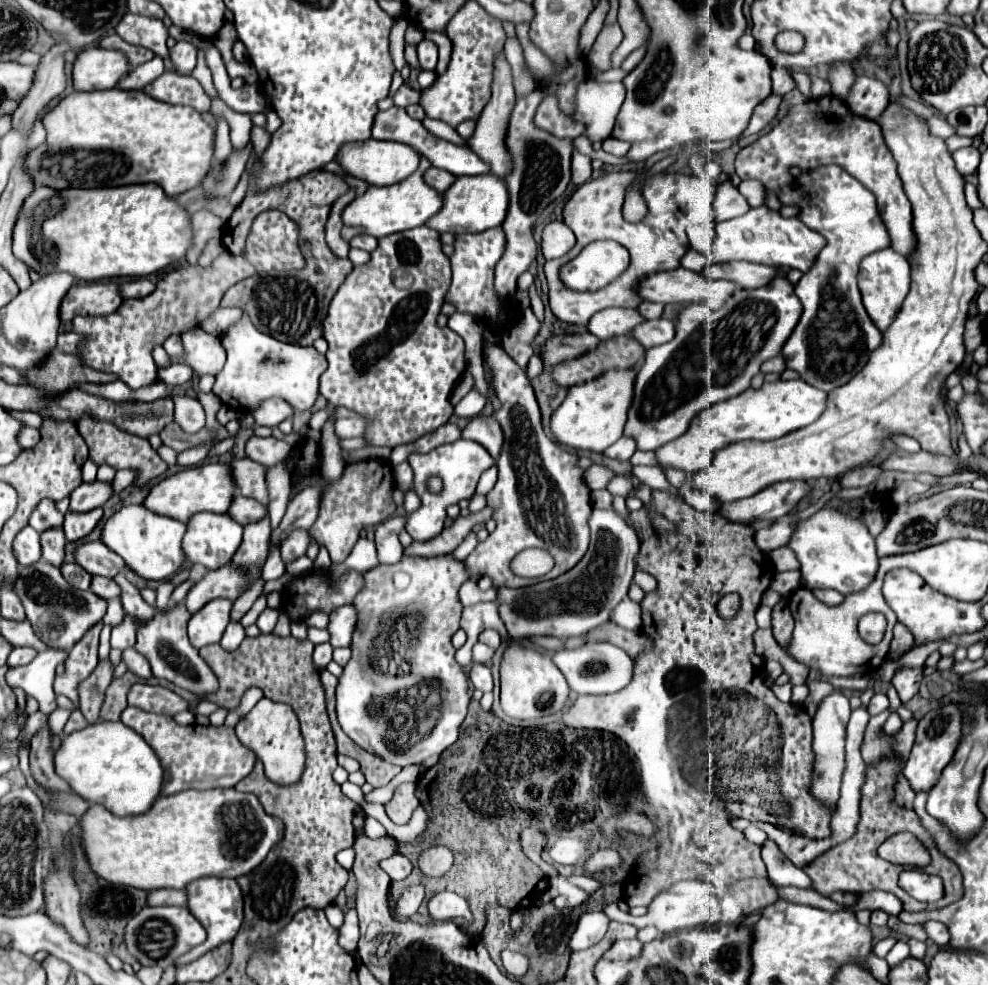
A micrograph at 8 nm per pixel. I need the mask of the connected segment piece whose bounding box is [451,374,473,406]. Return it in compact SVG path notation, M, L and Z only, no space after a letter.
M469 374L469 378L467 376L463 376L461 380L459 380L459 384L455 386L455 390L453 390L453 394L451 394L451 404L455 406L469 390L471 390L471 386L473 386L473 382L471 382L471 374Z

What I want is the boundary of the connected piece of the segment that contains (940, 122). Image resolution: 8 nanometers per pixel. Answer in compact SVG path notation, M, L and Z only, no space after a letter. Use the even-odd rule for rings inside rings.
M939 114L929 118L927 122L929 122L929 128L931 128L931 134L935 134L939 138L949 138L949 136L955 134L955 128L949 126L949 122L943 116L939 116Z

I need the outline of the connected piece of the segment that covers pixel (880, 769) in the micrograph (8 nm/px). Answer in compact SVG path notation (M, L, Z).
M887 758L883 762L879 762L877 766L873 768L867 768L867 782L863 786L863 798L861 798L861 820L857 824L857 832L853 834L853 838L849 838L847 842L843 842L841 846L821 854L819 858L815 858L809 866L807 866L807 872L809 872L809 878L813 880L813 886L817 892L821 892L823 896L831 896L833 892L841 890L841 892L871 892L871 890L885 890L885 892L891 892L895 894L901 902L903 902L903 908L907 912L919 912L919 910L925 910L929 908L929 904L925 902L919 902L915 898L911 898L905 890L899 888L897 884L897 878L903 870L907 870L905 866L897 866L897 864L891 864L883 858L879 858L877 854L877 848L893 834L899 834L899 832L911 832L913 836L919 838L919 842L923 846L927 846L929 854L931 854L931 862L921 868L923 872L927 874L937 874L941 876L943 880L943 890L945 890L945 896L935 902L935 908L943 908L951 902L957 902L963 894L963 884L961 884L961 872L957 870L957 866L953 862L949 862L947 858L941 858L941 854L937 854L937 848L933 846L933 840L929 838L929 834L925 834L925 828L919 826L919 818L915 812L907 812L907 810L901 810L899 806L893 806L893 798L895 798L895 784L897 784L897 774L901 772L901 766L895 764L893 758Z

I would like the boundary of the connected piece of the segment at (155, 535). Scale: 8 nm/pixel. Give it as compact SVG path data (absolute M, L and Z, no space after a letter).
M123 506L103 526L103 544L119 554L125 564L145 580L169 580L185 562L181 552L181 538L185 524L179 520L149 512L145 506Z

